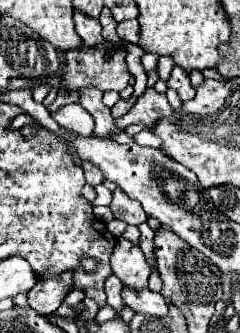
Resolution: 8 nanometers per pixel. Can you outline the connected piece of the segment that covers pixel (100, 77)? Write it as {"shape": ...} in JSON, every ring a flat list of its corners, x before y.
{"shape":[[101,41,93,47,87,47,85,43,81,43,79,47,75,49,69,49,67,51,67,73,65,77,61,79,61,89,57,93,57,99,47,107,49,113,55,113,57,109,61,109,63,105,69,105,69,103,79,103,79,89,81,87,99,87,101,91,123,91,127,85,129,85,129,79,131,79,131,71,127,67,127,61,125,61,125,43,109,43,109,41]]}

